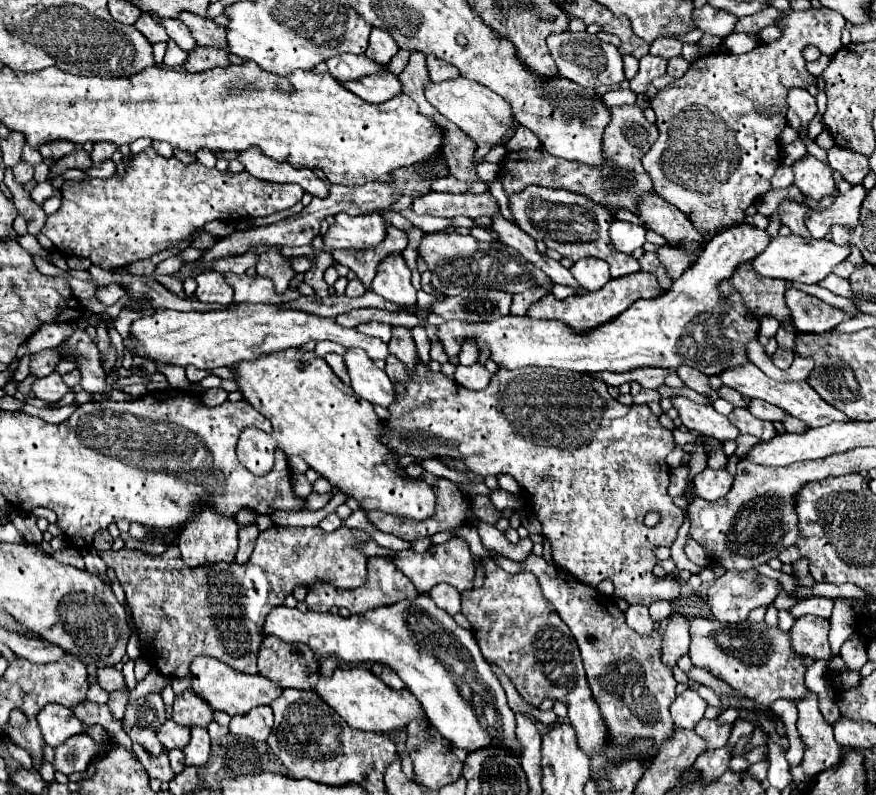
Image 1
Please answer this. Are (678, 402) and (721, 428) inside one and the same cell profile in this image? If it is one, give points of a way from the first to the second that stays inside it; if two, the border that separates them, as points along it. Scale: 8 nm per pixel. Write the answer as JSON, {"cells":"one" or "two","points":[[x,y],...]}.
{"cells":"one","points":[[720,428]]}

